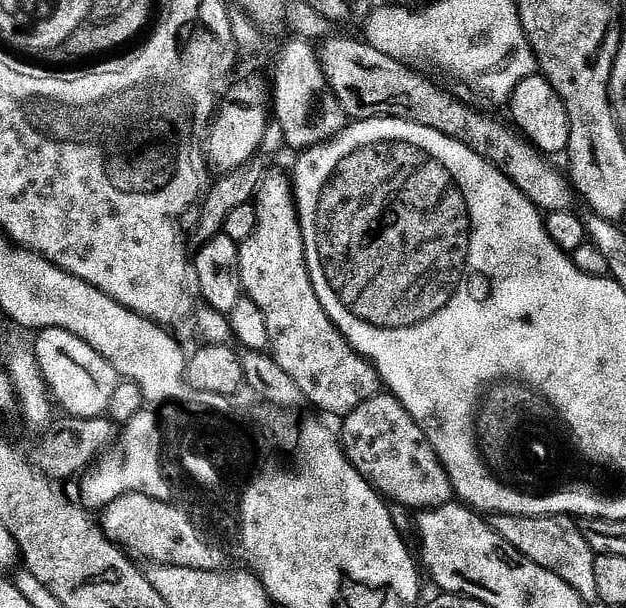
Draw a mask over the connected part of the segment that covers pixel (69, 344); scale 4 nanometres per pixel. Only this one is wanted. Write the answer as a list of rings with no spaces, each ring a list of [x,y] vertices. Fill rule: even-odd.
[[[41,329],[35,337],[36,358],[55,404],[59,408],[61,405],[69,418],[104,417],[110,395],[114,395],[118,383],[114,367],[110,367],[110,363],[106,363],[90,343],[78,339],[78,335],[70,335],[70,331]]]

